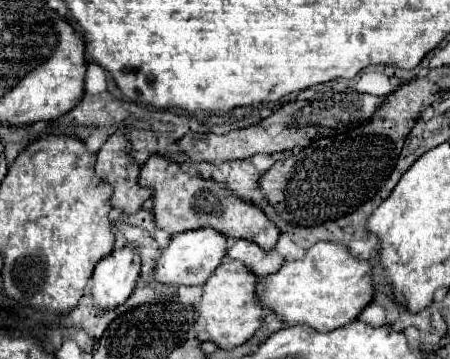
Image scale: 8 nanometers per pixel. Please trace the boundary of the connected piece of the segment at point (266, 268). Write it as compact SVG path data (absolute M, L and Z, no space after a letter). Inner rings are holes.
M246 239L232 241L228 247L228 257L246 263L246 267L250 271L254 271L258 277L276 273L282 267L282 263L286 261L284 257L280 257L276 253L276 249L264 251L258 245L254 245L254 241L246 241Z

